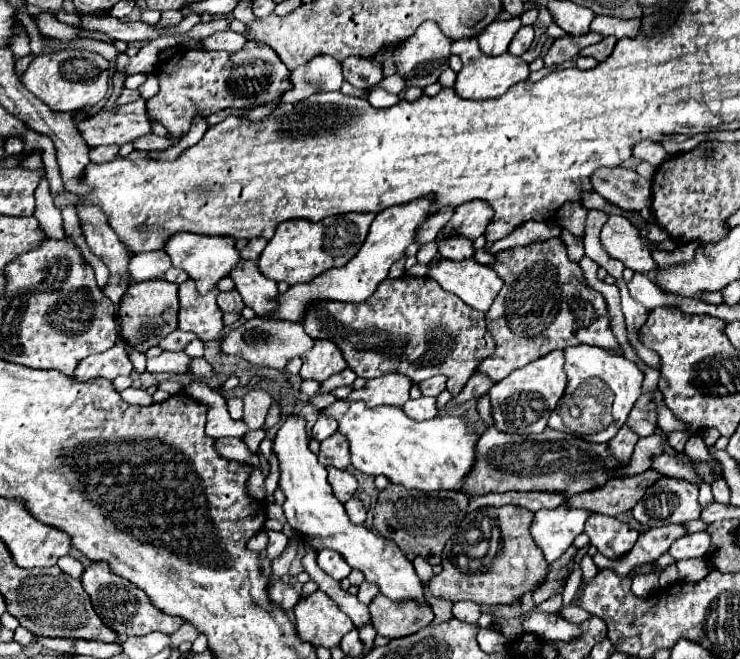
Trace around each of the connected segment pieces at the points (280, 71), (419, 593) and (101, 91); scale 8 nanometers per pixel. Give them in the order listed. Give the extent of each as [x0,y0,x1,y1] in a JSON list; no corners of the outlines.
[[147,42,291,138],[273,416,425,600],[21,50,109,112]]

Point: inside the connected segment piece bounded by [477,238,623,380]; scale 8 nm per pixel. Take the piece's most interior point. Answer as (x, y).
(545, 303)

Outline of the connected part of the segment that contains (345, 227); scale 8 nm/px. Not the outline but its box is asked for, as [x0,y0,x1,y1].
[259,214,375,284]

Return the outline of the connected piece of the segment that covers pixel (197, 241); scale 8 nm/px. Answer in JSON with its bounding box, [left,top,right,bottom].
[163,234,239,294]

